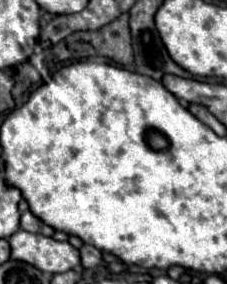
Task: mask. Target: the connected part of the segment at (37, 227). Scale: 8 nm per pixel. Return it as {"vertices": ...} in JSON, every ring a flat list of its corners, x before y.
{"vertices":[[24,212,22,220,20,220,20,228,26,232,34,232,34,234,44,234,44,236,52,236,54,230,50,226,46,226,44,222,40,222,32,212]]}

